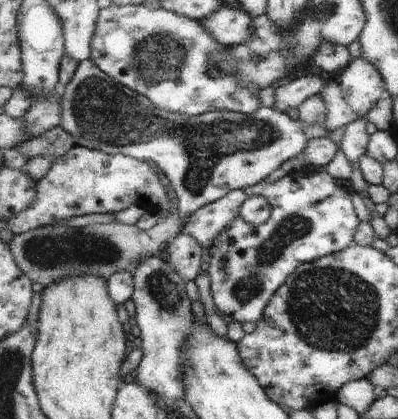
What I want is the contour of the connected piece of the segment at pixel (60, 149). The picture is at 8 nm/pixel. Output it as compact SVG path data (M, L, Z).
M60 125L54 129L45 131L41 136L36 136L24 142L16 149L26 154L30 159L38 157L38 155L54 155L55 157L59 157L68 153L76 145L77 139Z

